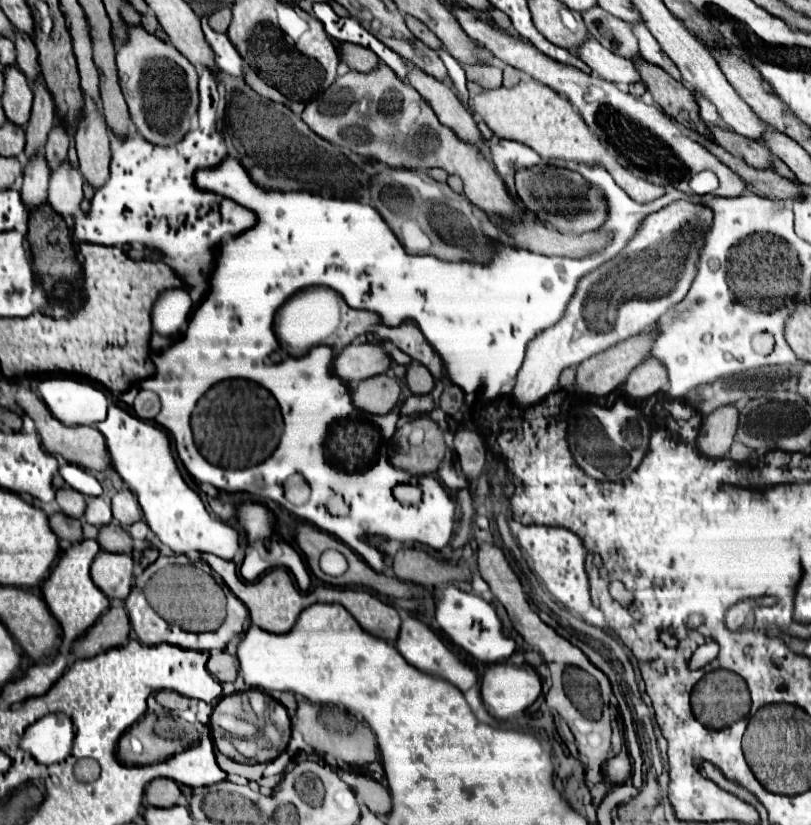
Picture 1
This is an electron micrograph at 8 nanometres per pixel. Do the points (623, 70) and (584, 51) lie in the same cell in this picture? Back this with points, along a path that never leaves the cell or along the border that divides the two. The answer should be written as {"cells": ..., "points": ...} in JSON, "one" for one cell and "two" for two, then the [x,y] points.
{"cells":"one","points":[[603,65]]}

